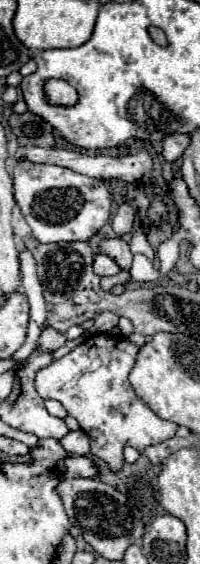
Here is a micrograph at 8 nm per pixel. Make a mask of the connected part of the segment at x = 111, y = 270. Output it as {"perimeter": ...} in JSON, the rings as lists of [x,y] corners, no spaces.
{"perimeter":[[[98,254],[94,258],[94,272],[98,276],[114,276],[120,272],[120,266],[110,258],[110,256],[104,256],[104,254]]]}

